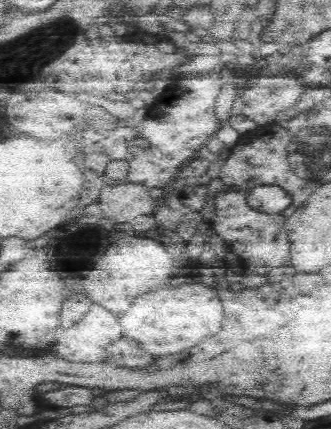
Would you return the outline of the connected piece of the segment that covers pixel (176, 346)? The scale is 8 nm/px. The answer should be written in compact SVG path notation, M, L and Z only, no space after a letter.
M186 283L138 295L132 301L130 309L120 315L120 325L124 329L124 337L136 341L146 353L162 355L162 353L178 353L186 347L196 345L202 337L220 331L222 319L224 313L216 293L204 285Z

